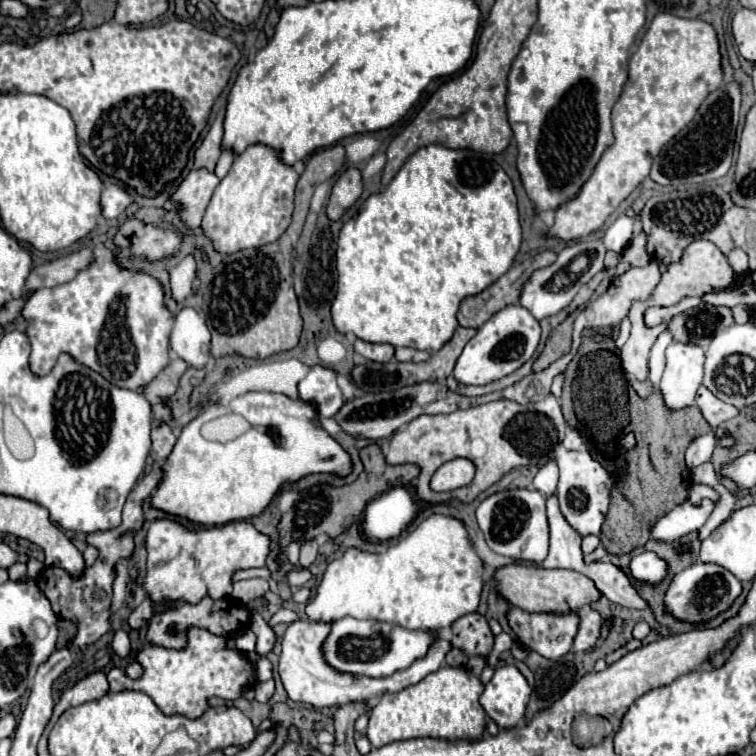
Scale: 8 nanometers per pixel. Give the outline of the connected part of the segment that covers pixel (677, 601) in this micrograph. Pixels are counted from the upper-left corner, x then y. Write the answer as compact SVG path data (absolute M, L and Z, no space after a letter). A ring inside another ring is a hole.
M693 563L691 567L683 569L679 575L673 577L665 595L665 607L677 619L683 619L689 623L701 623L729 609L739 593L741 593L741 583L727 569L715 563Z

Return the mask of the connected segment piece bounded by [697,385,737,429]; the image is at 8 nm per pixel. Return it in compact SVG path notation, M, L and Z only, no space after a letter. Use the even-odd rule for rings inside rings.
M703 385L697 391L697 405L701 407L701 413L703 413L705 421L709 421L709 425L713 429L719 427L723 421L737 415L735 407L731 407L729 403L723 403L715 395L711 395L711 391L707 391L707 387L703 387Z

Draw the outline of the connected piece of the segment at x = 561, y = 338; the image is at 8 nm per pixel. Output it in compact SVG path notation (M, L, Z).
M571 313L557 329L551 331L547 343L545 343L545 349L541 351L541 355L535 359L533 363L533 371L543 371L547 369L553 361L557 361L559 357L563 357L569 347L571 347L571 331L573 331L573 321L575 321L575 313Z

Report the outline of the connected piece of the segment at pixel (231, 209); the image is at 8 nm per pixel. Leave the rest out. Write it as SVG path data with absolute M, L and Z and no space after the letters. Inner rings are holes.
M255 143L239 153L229 173L215 187L203 217L203 233L213 241L215 251L235 253L239 249L261 247L279 239L291 223L293 193L297 185L297 171L281 161L277 149Z

